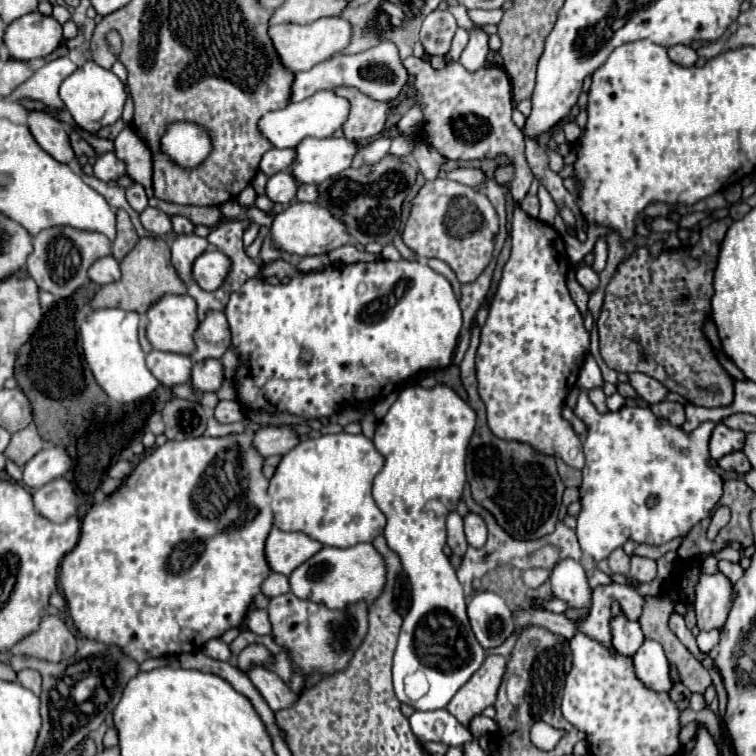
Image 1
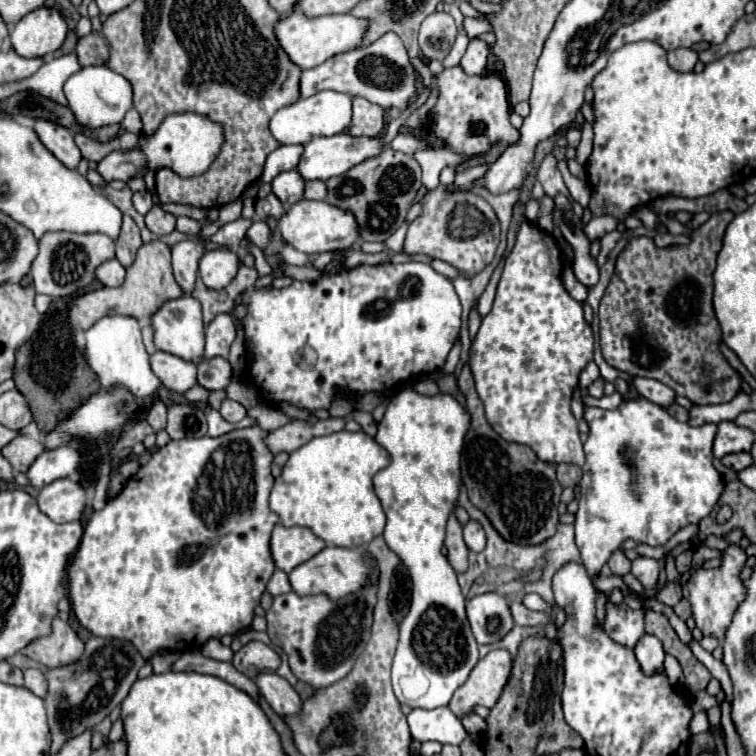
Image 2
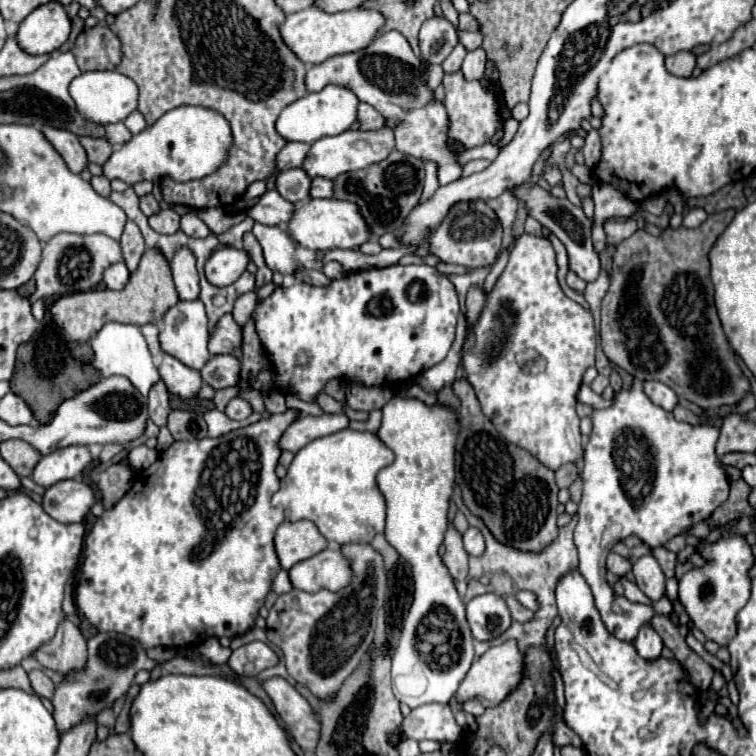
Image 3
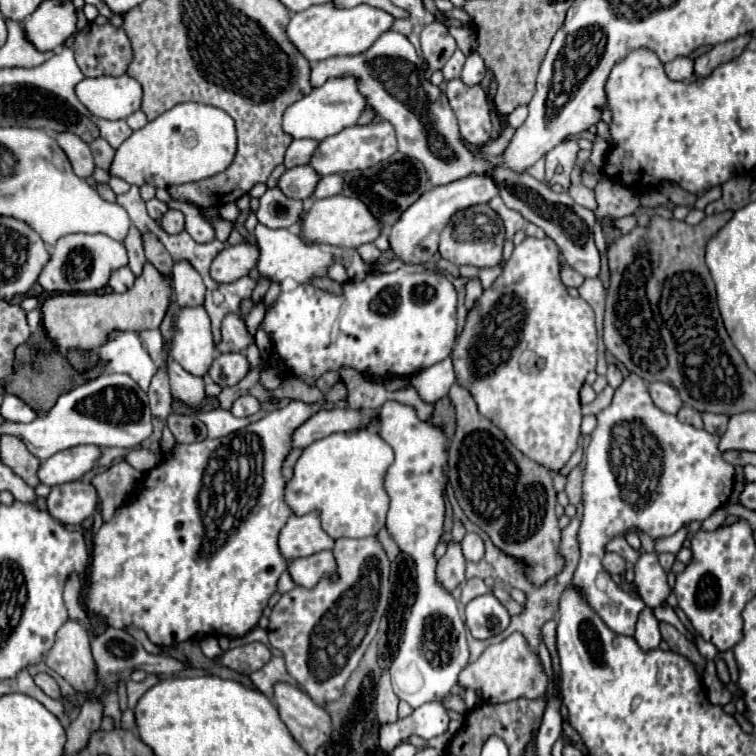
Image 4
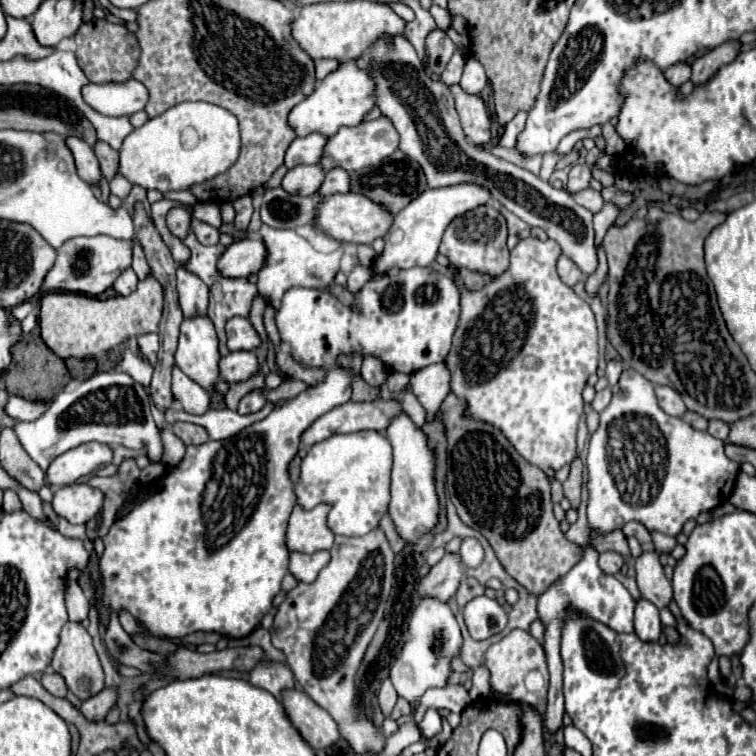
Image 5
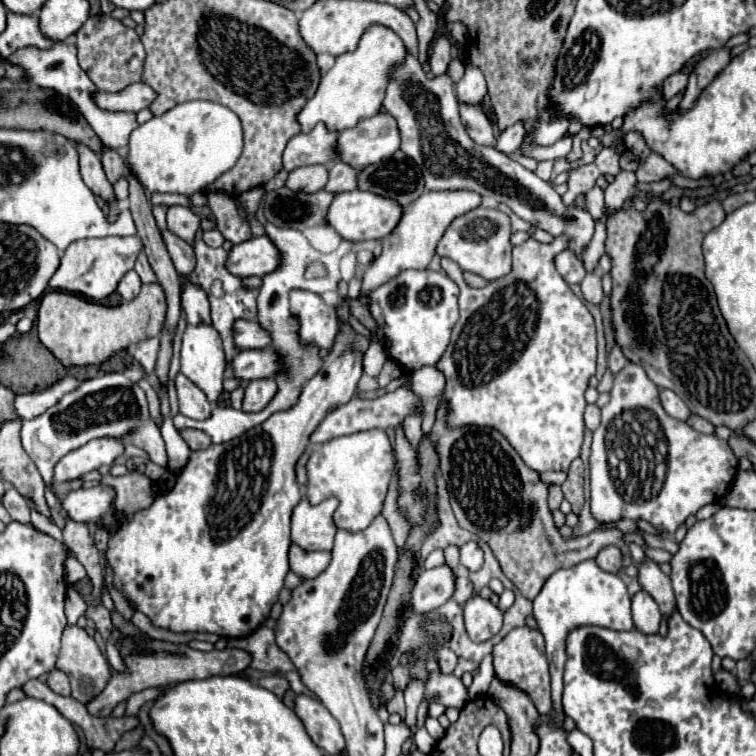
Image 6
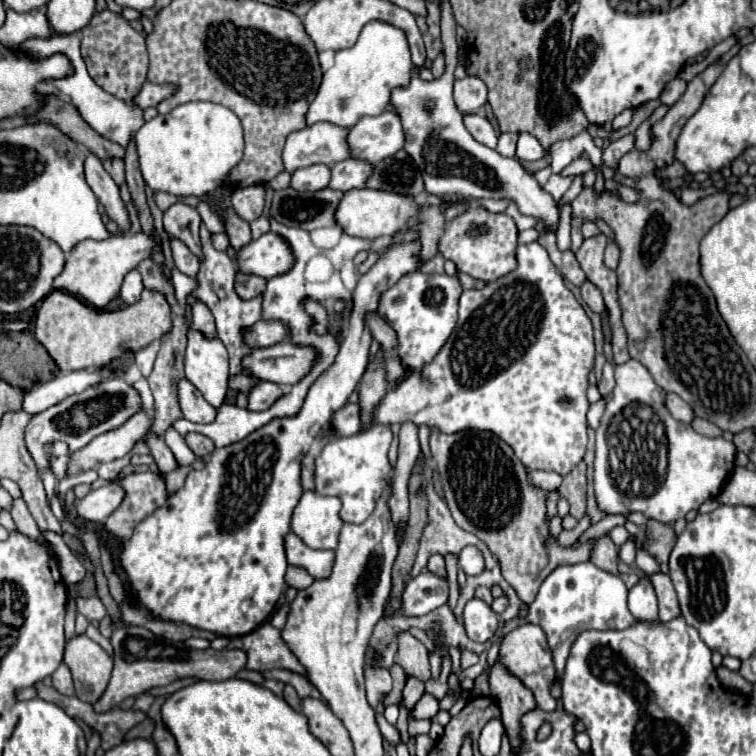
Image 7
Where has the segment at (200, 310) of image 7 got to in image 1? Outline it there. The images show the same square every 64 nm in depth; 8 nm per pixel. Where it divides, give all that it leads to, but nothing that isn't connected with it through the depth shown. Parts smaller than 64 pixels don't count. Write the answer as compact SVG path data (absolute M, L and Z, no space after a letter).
M182 234L172 242L172 266L182 282L192 280L194 260L208 250L208 240L196 234Z

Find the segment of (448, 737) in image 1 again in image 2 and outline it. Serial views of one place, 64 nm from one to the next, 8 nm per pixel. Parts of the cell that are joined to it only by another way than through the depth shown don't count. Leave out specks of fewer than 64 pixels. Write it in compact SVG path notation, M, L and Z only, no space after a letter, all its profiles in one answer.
M414 708L408 714L408 728L414 740L424 742L424 740L436 740L442 744L462 744L462 740L468 736L464 732L464 726L460 724L458 716L448 708Z

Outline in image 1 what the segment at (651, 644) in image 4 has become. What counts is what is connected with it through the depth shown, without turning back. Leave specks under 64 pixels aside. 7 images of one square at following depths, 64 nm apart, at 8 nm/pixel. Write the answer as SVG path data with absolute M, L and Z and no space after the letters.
M644 640L638 652L634 654L636 674L648 688L656 688L656 692L668 692L672 682L668 678L668 660L664 656L662 646L656 640Z

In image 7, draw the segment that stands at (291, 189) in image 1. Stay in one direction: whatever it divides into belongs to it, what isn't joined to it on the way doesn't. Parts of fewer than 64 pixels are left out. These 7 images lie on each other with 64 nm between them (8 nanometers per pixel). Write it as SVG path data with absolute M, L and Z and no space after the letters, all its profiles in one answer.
M326 164L298 168L292 174L292 188L302 192L318 192L320 188L326 188L328 182L330 182L330 168Z

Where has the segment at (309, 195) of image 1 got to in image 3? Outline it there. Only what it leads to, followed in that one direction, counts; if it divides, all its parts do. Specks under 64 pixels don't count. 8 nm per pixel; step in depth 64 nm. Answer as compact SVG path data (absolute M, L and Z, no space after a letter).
M330 178L312 180L312 188L310 188L312 198L332 198L332 192L334 192L334 180L330 180Z

